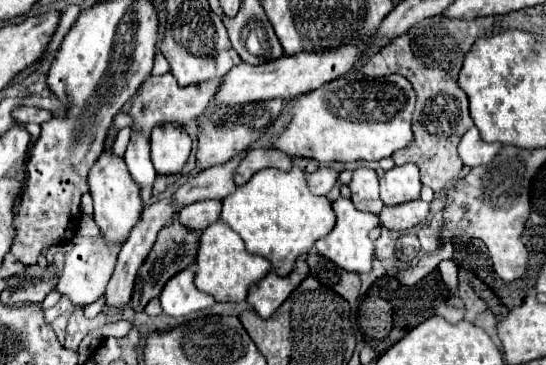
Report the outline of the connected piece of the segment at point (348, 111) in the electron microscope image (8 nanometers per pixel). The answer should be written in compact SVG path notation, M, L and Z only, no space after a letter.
M351 71L347 73L345 77L339 77L335 81L329 81L325 83L323 87L319 87L317 91L311 91L311 93L305 93L297 99L293 99L293 121L285 127L285 133L281 133L281 137L277 137L277 149L279 151L285 151L289 153L291 157L311 157L311 159L317 159L321 163L329 163L329 161L381 161L383 157L391 157L397 149L405 149L413 143L413 131L411 131L411 117L413 117L413 109L415 109L415 91L411 87L411 83L403 77L403 75L387 75L387 77L367 77L365 73L361 71Z

